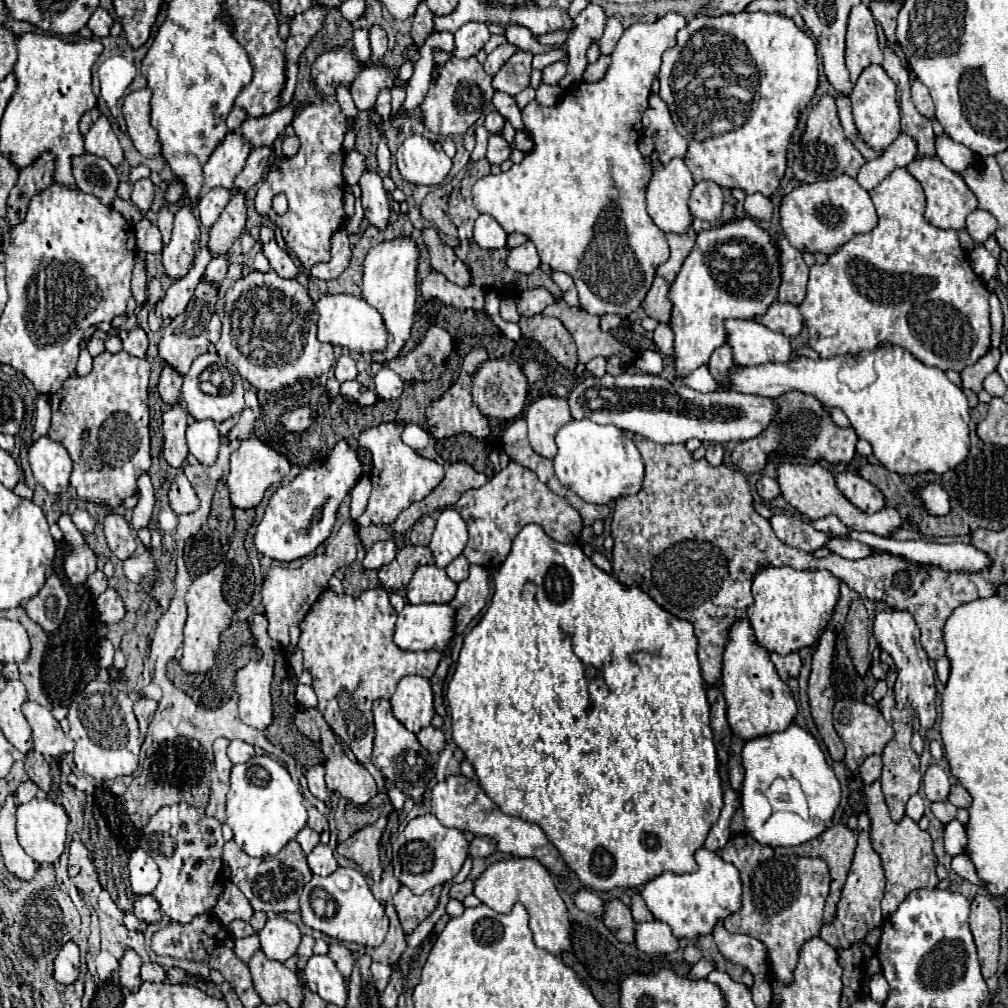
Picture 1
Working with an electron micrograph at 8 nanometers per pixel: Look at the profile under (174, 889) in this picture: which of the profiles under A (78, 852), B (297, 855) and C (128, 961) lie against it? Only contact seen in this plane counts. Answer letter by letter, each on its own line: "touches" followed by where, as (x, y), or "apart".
A: apart
B: touches (222, 852)
C: apart

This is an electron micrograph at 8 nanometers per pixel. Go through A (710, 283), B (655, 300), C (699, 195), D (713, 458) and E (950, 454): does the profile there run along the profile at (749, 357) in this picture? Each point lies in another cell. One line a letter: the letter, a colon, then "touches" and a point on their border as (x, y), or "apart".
A: touches (734, 318)
B: apart
C: apart
D: apart
E: touches (764, 363)

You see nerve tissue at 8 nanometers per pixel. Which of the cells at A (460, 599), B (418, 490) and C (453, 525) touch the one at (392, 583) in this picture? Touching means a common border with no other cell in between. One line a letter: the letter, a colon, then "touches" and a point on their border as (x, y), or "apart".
A: apart
B: apart
C: touches (432, 555)

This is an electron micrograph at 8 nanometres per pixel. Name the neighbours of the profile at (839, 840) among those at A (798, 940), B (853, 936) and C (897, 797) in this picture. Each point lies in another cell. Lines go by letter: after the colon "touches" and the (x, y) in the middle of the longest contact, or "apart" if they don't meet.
A: touches (829, 885)
B: touches (845, 880)
C: apart

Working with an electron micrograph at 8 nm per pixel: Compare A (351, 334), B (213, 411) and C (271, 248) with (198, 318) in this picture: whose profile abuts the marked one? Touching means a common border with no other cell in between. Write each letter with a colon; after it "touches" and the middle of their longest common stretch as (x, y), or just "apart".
A: apart
B: touches (193, 361)
C: apart

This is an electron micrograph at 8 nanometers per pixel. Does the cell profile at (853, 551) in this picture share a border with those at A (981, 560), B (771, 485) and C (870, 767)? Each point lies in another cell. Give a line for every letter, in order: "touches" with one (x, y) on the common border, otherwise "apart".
A: touches (862, 543)
B: apart
C: apart

